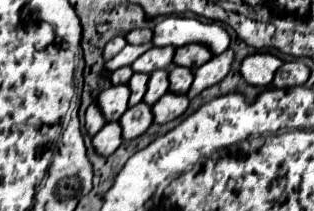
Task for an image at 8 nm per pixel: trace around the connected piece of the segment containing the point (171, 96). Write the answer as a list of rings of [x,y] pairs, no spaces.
[[[165,93],[153,107],[153,121],[163,125],[169,123],[173,119],[177,119],[179,115],[183,115],[189,107],[189,99],[187,95],[175,95],[175,93]]]

